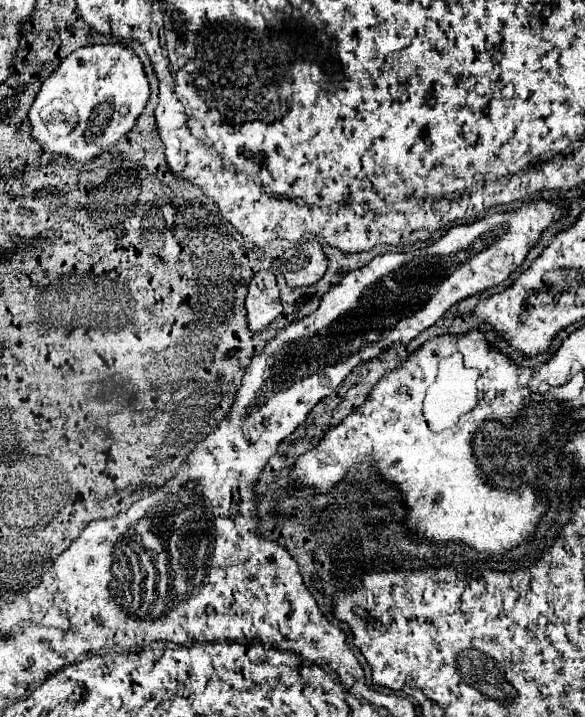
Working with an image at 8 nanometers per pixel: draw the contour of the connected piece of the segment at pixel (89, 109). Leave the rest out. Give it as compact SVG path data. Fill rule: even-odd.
M125 44L85 46L69 54L59 64L59 68L41 84L39 94L29 110L29 120L33 128L31 136L47 150L67 154L69 158L83 162L95 158L99 152L117 144L119 138L127 136L135 126L137 118L141 116L147 100L149 100L149 82L143 72L143 62L131 48L127 48Z

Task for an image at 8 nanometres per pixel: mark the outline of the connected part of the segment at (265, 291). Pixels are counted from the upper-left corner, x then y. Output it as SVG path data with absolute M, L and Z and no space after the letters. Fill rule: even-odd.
M261 270L253 276L253 280L249 282L249 294L245 306L247 306L249 328L255 334L265 330L267 324L271 324L281 314L283 308L273 270Z

